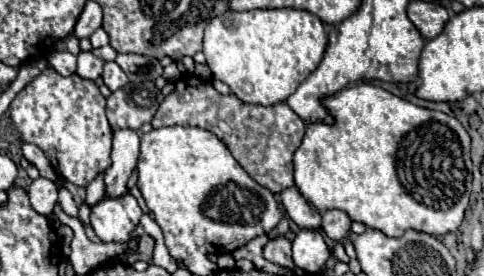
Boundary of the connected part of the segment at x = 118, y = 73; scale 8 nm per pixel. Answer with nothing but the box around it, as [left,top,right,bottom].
[102,62,128,90]

